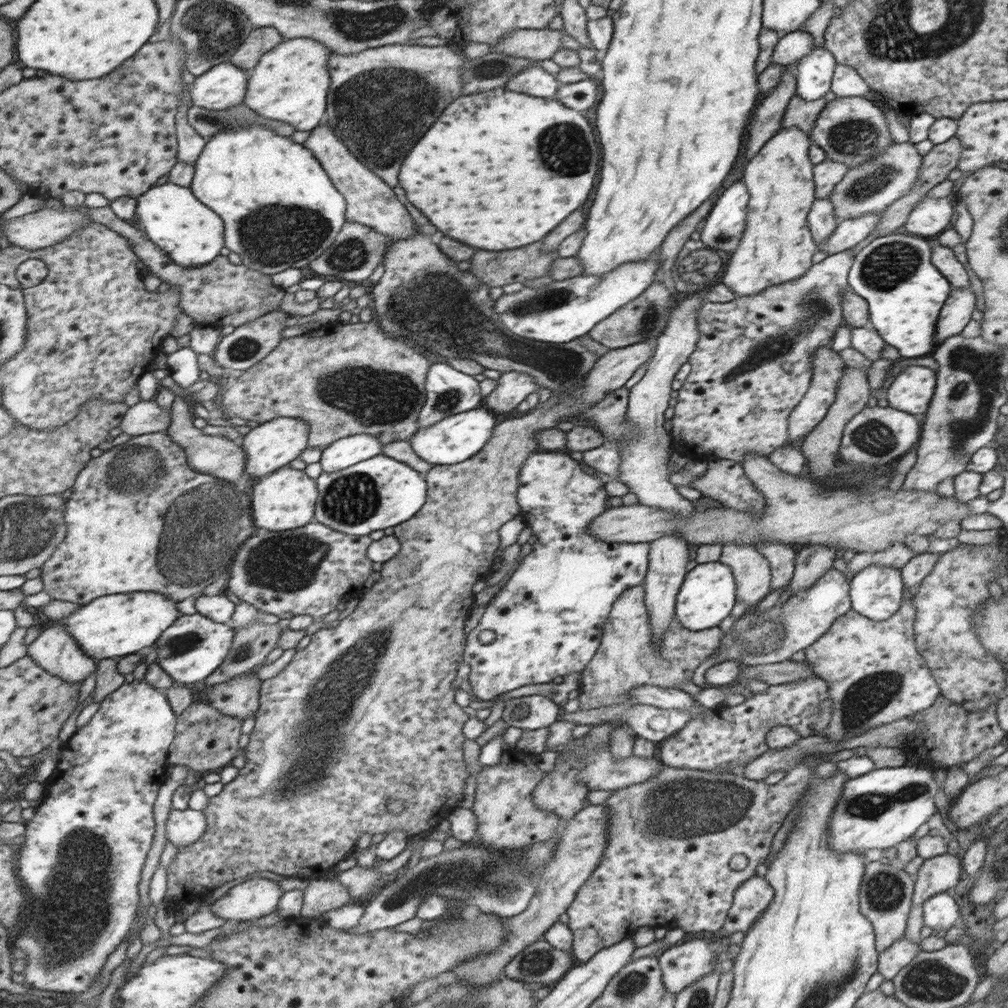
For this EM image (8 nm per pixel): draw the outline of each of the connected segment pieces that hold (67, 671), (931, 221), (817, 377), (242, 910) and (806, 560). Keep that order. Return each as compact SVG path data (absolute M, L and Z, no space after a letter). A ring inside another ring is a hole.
M53 623L28 645L28 656L50 673L69 681L83 682L98 670L98 663L85 654L84 648L61 624Z
M958 184L954 186L954 192L945 197L927 198L917 202L909 211L902 231L905 234L927 238L933 238L933 234L943 232L951 222L951 214L953 214L951 202L956 199L956 188Z
M829 346L819 347L814 350L812 354L812 378L808 386L809 392L806 392L800 398L801 404L796 404L797 408L793 408L788 416L788 439L785 443L799 442L824 418L829 405L833 402L836 384L842 375L844 367L844 362L839 358L836 351L831 350Z
M255 877L231 887L222 897L219 897L212 905L212 911L215 916L226 918L229 924L235 924L238 921L254 921L263 916L269 916L276 912L281 897L285 894L279 887L279 884L273 880Z
M802 546L797 552L796 573L789 584L789 597L807 591L825 572L832 569L835 552L827 546Z

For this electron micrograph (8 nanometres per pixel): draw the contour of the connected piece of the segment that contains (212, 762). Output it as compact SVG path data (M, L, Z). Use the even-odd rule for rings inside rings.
M196 702L178 716L176 739L173 741L168 762L170 766L190 766L193 771L217 770L227 767L242 752L240 746L241 723L239 717L228 715L211 703Z

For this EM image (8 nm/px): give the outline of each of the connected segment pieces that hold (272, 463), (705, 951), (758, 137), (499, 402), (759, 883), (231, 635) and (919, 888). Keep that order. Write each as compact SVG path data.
M281 417L261 423L251 429L240 442L245 452L248 454L248 464L246 472L251 476L252 483L261 479L269 472L275 472L287 466L289 462L297 460L303 450L310 446L310 428L312 424L300 418Z
M691 940L685 944L669 946L657 960L665 972L665 988L677 995L709 974L716 966L716 944L711 940Z
M796 65L783 68L781 79L774 90L761 100L761 105L753 113L749 127L749 136L745 145L745 157L749 160L780 128L781 120L785 117L789 100L796 94L797 80Z
M503 372L496 380L493 392L485 397L485 406L498 413L509 412L513 408L518 408L519 404L538 387L533 377L528 374Z
M751 876L737 888L724 920L723 932L745 933L770 906L775 890L764 877Z
M199 612L194 615L182 615L156 642L157 662L176 682L183 685L197 684L208 679L225 663L235 638L236 631L228 623L211 620Z
M950 851L925 858L916 874L913 876L911 906L904 930L905 940L918 944L919 930L924 925L922 921L922 904L937 893L945 892L959 882L961 870L959 858Z

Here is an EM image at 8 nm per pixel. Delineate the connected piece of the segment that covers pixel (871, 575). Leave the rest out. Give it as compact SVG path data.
M865 567L848 581L850 608L869 620L887 620L895 615L901 603L899 569Z

